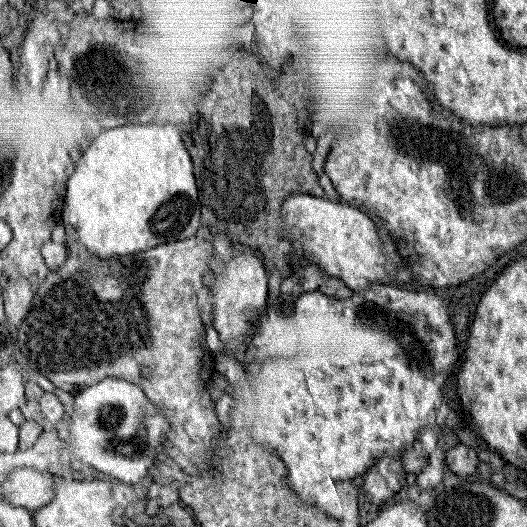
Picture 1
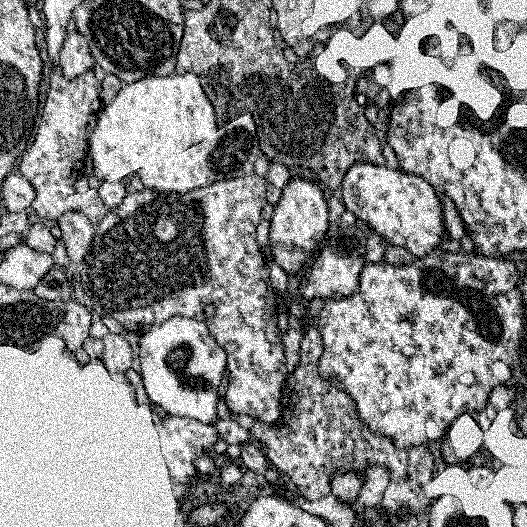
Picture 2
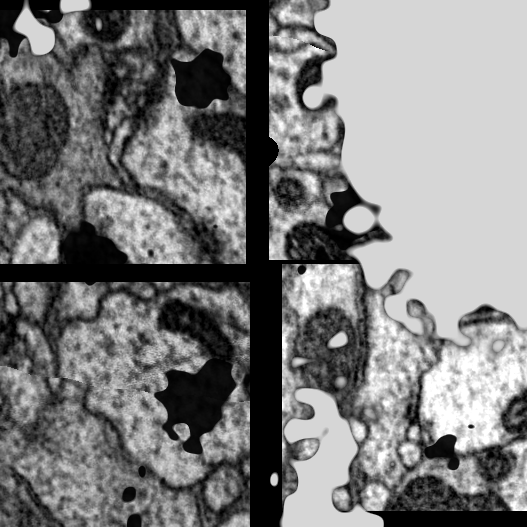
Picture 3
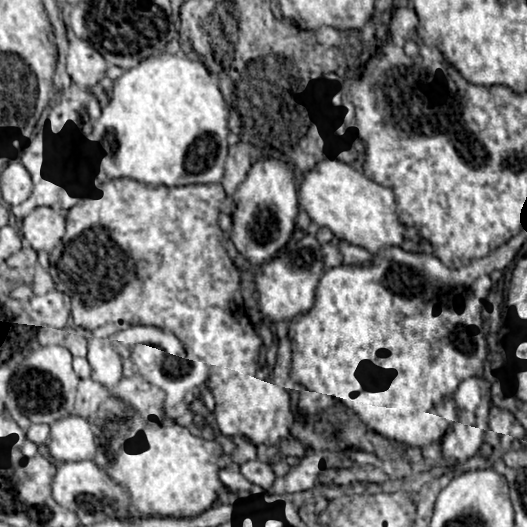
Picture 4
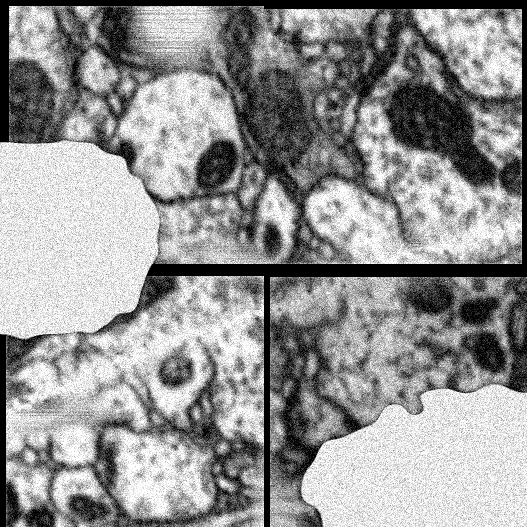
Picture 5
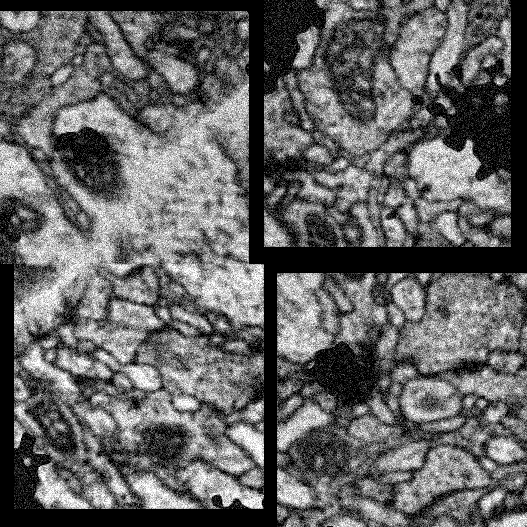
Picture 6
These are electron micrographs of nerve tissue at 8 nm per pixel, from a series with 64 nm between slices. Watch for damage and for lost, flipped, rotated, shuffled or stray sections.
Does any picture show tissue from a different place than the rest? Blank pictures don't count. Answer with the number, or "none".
6

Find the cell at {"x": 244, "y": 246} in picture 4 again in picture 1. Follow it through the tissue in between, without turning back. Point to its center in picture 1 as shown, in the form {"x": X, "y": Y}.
{"x": 240, "y": 292}

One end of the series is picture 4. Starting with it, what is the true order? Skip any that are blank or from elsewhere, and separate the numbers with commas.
4, 5, 2, 1, 3

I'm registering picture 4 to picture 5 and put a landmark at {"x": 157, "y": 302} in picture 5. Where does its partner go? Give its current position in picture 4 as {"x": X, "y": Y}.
{"x": 145, "y": 284}

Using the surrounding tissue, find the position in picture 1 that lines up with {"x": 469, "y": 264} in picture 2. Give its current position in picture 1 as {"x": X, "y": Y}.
{"x": 402, "y": 297}

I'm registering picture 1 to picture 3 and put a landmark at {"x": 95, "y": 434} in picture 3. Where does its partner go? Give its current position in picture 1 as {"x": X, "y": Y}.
{"x": 261, "y": 463}

